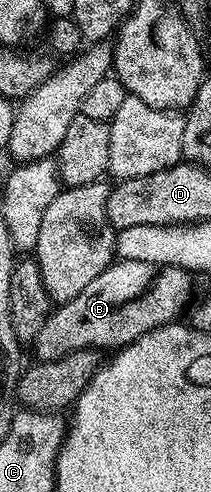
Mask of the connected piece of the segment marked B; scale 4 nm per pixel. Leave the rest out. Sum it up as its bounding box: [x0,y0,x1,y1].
[33,259,192,363]

